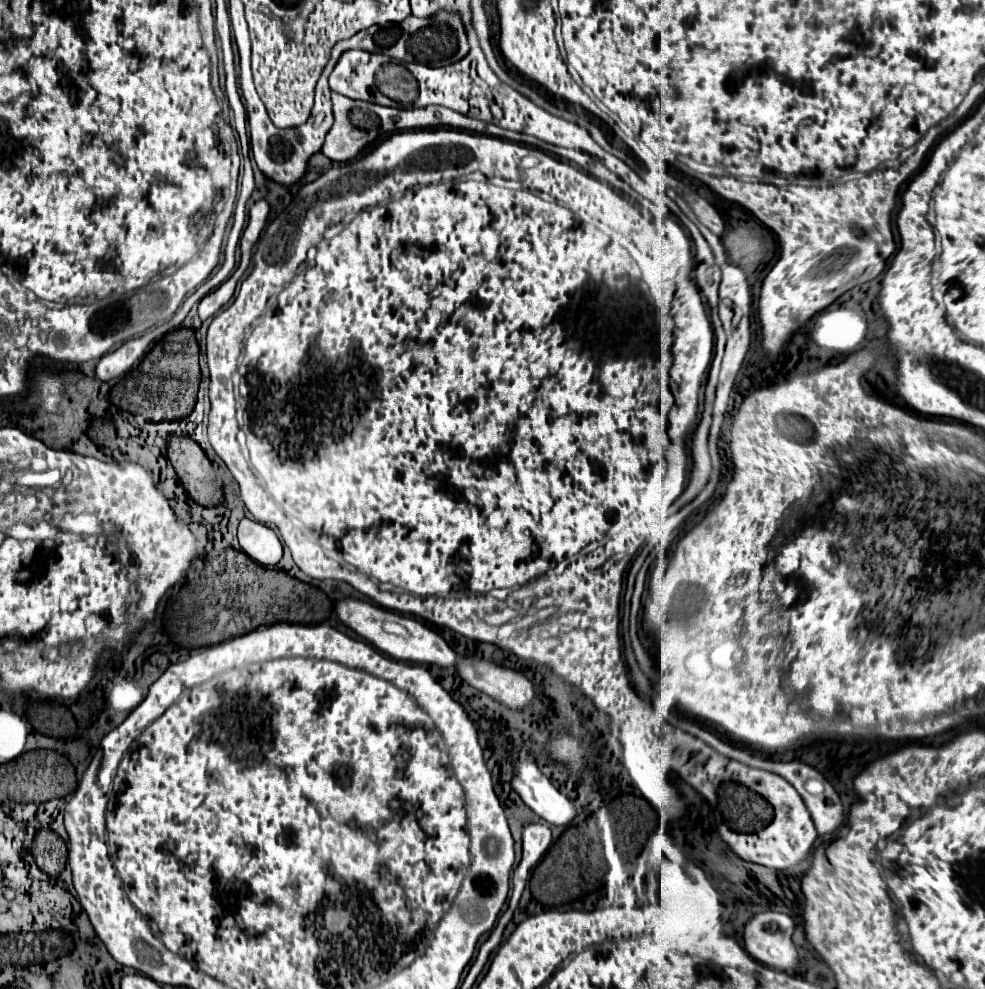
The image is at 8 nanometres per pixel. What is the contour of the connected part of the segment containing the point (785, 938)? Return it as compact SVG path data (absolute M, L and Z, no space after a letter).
M766 910L748 920L744 928L744 944L752 958L778 970L790 970L798 962L792 932L794 922L790 916Z

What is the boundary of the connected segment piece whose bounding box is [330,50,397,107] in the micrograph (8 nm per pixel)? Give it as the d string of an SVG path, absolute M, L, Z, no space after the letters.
M348 50L342 54L334 72L330 74L330 88L352 100L364 100L364 102L382 106L397 107L395 101L381 94L374 86L376 70L390 62L388 56Z

